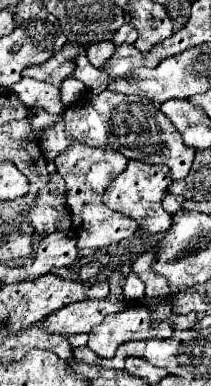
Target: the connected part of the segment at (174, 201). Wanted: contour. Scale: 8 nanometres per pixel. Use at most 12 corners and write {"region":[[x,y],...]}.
{"region":[[167,194],[163,198],[163,208],[169,214],[181,210],[183,196]]}

